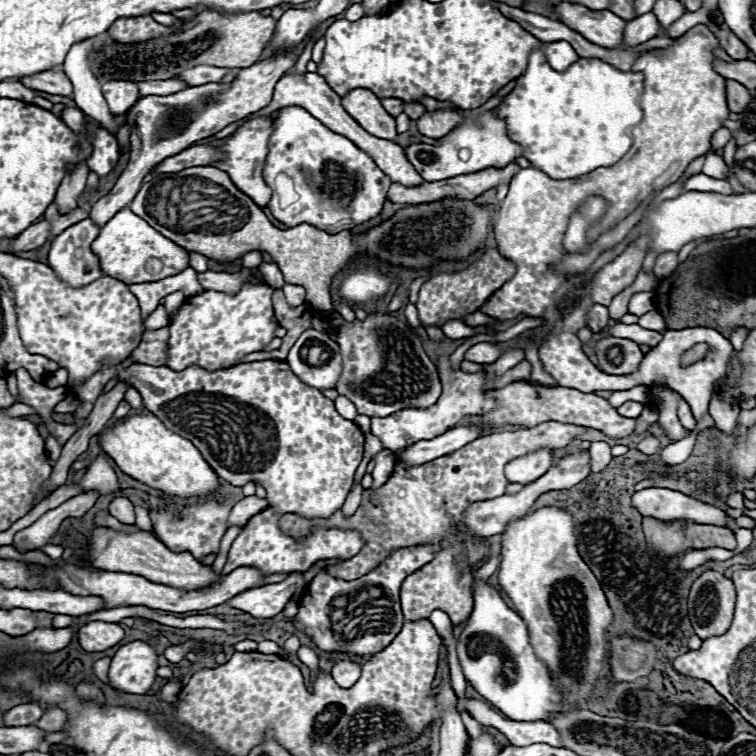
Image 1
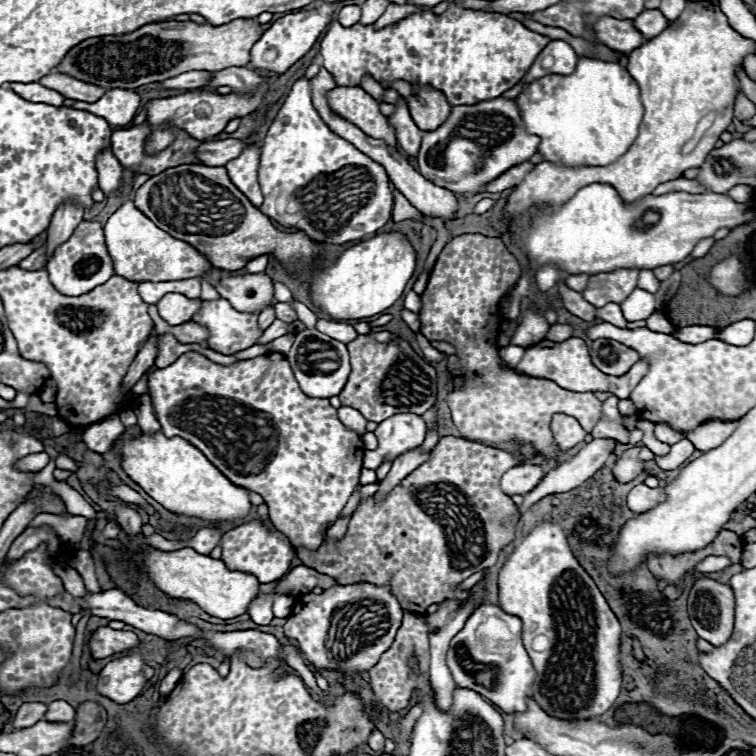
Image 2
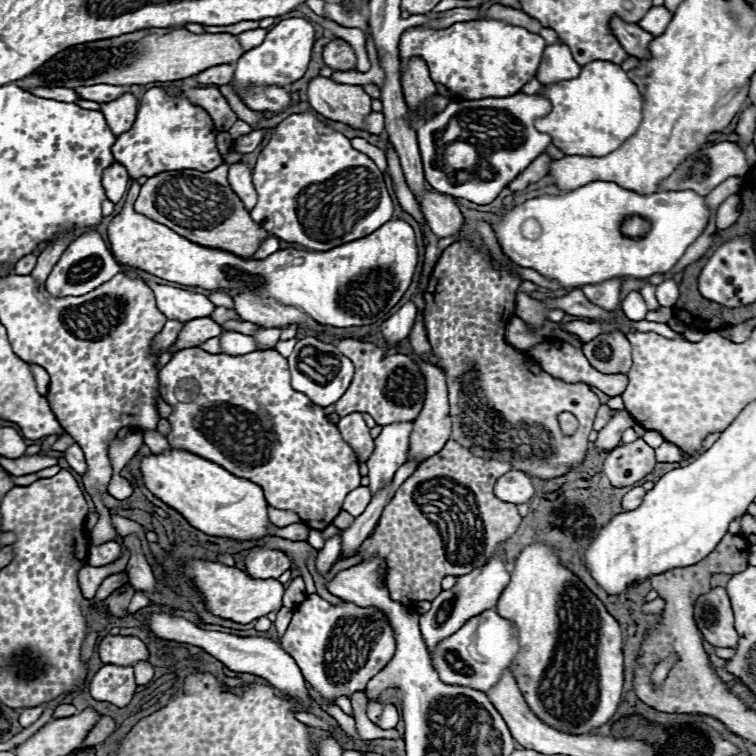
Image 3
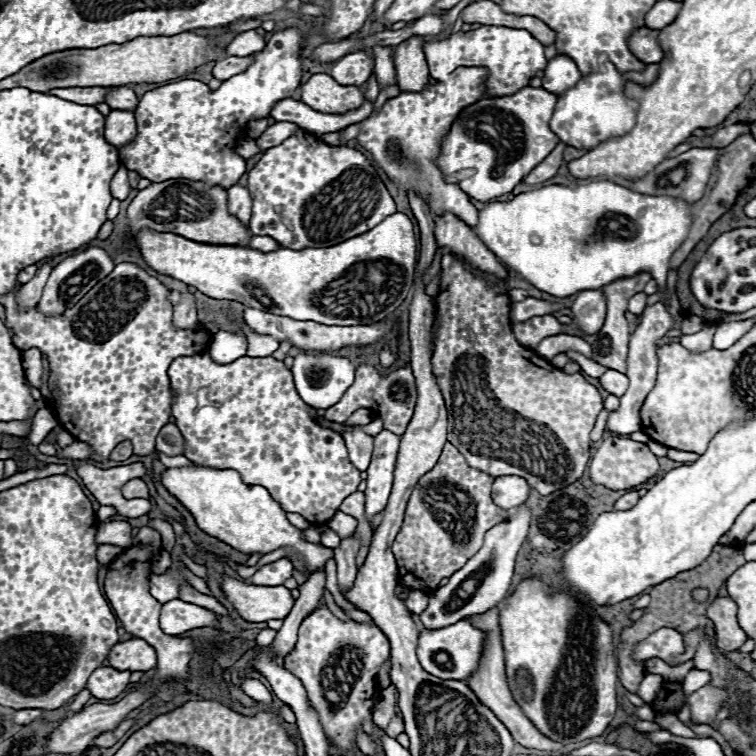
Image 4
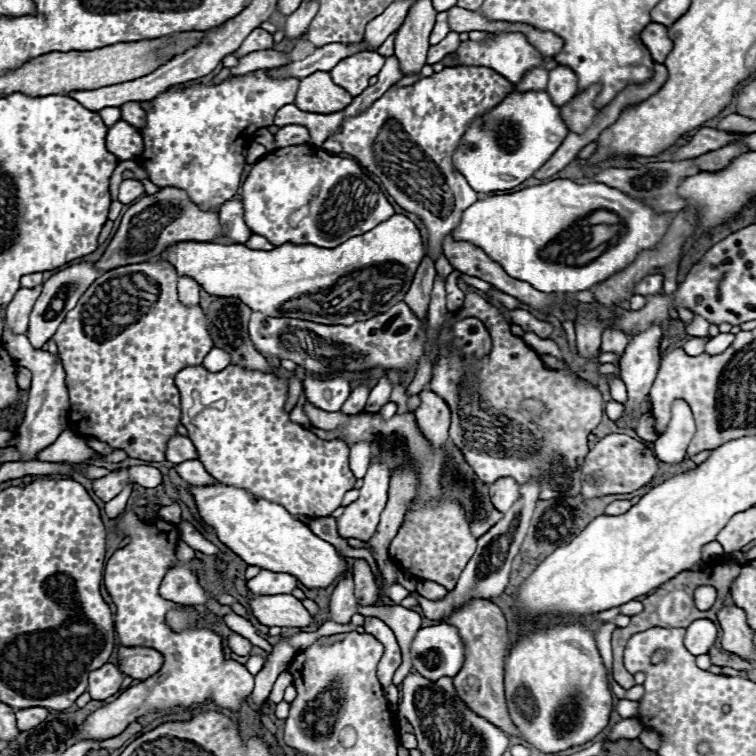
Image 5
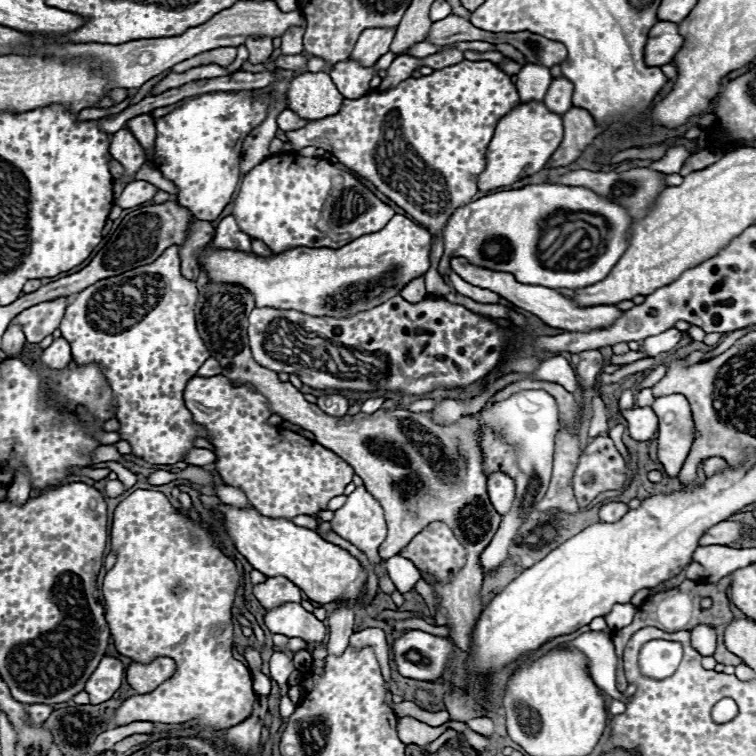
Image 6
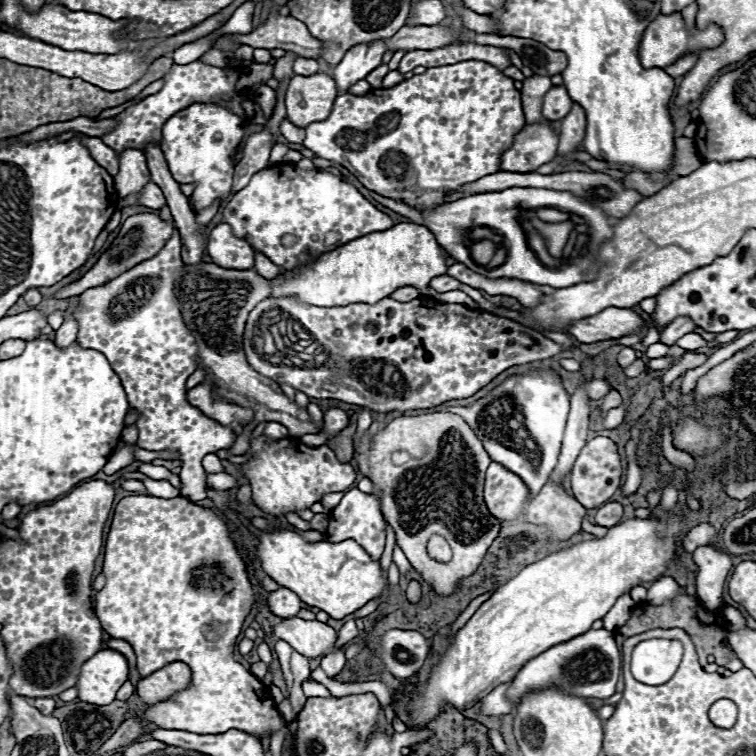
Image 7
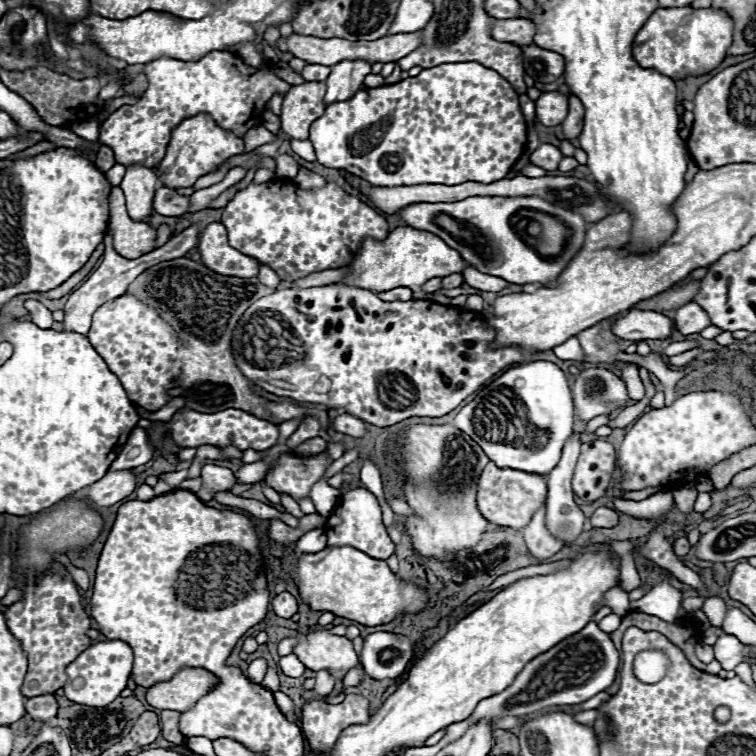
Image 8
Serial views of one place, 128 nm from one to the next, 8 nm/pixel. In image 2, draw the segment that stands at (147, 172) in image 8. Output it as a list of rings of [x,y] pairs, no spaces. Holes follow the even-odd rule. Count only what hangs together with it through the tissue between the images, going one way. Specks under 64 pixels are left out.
[[[110,88],[98,102],[75,101],[72,108],[77,110],[86,110],[104,116],[110,126],[114,128],[124,128],[128,126],[138,108],[140,108],[140,96],[134,90],[124,90],[124,88]]]

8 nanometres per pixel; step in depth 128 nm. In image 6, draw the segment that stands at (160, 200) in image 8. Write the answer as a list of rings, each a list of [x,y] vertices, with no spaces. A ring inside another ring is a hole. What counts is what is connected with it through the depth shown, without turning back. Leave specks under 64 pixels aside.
[[[134,180],[134,182],[130,182],[124,188],[124,192],[120,194],[120,198],[116,200],[116,206],[120,206],[120,208],[134,208],[134,206],[152,202],[152,198],[156,196],[156,192],[158,192],[158,188],[152,186],[150,182]]]

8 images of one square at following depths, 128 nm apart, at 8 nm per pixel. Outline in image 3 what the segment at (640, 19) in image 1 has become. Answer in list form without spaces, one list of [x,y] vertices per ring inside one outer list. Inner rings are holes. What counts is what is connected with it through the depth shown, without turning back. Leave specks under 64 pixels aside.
[[[652,6],[646,16],[638,22],[640,28],[644,28],[646,32],[660,36],[664,32],[664,28],[668,26],[668,20],[672,20],[672,12],[668,12],[668,8],[664,6]]]

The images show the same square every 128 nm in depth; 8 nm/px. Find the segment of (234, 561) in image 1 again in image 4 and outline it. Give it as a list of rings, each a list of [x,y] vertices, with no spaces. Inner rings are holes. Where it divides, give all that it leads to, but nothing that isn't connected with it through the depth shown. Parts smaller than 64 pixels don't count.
[[[282,558],[282,560],[276,560],[276,562],[268,564],[268,566],[262,566],[250,578],[250,582],[256,584],[256,586],[282,586],[288,578],[292,578],[292,572],[294,572],[292,562]]]

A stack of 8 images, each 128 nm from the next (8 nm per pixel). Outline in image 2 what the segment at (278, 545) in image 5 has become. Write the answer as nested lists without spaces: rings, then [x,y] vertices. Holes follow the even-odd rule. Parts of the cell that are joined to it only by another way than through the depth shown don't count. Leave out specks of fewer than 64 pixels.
[[[162,432],[156,436],[136,436],[130,442],[122,446],[122,468],[124,472],[142,486],[158,504],[162,504],[166,510],[188,516],[188,518],[200,518],[210,524],[240,524],[252,510],[250,502],[250,490],[232,484],[198,448],[194,448],[184,438],[166,438]]]

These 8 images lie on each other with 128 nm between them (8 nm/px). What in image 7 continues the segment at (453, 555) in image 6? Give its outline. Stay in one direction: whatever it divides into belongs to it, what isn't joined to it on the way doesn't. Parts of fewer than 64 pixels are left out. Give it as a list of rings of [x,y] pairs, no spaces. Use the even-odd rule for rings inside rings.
[[[432,536],[430,542],[428,542],[428,554],[440,562],[448,562],[452,558],[452,550],[450,546],[446,544],[444,538],[440,536]]]

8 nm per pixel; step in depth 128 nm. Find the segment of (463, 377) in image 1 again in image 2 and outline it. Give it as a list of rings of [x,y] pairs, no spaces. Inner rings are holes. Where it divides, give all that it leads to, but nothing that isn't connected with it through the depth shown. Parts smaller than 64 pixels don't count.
[[[508,344],[508,346],[502,348],[502,360],[504,360],[508,366],[516,366],[516,364],[520,362],[522,354],[524,354],[524,348],[520,348],[520,346]],[[396,414],[380,422],[374,430],[378,436],[378,448],[364,452],[364,468],[378,470],[386,460],[396,460],[396,456],[418,448],[426,436],[426,424],[422,416],[416,414]]]

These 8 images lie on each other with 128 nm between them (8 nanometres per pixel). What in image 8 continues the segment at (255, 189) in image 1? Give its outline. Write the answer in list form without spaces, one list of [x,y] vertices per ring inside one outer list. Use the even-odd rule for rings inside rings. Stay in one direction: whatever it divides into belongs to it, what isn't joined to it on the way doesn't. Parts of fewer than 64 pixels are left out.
[[[220,222],[208,224],[198,236],[198,254],[200,262],[222,276],[258,276],[260,264],[234,250],[228,244],[226,228]]]

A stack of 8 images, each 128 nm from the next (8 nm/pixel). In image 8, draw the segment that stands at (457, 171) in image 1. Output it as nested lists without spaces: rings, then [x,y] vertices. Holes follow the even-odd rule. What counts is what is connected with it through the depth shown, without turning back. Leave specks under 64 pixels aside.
[[[540,144],[532,154],[522,154],[520,160],[512,166],[512,170],[520,172],[526,162],[532,162],[532,164],[544,168],[544,170],[558,170],[558,164],[560,164],[562,158],[564,158],[564,154],[556,146]]]

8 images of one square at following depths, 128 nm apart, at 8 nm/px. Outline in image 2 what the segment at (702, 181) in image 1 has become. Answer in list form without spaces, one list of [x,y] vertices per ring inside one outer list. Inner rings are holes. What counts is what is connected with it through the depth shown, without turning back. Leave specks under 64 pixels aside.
[[[678,178],[678,180],[670,180],[660,184],[652,194],[660,196],[664,192],[704,192],[706,188],[700,186],[696,180],[686,180],[686,178]]]

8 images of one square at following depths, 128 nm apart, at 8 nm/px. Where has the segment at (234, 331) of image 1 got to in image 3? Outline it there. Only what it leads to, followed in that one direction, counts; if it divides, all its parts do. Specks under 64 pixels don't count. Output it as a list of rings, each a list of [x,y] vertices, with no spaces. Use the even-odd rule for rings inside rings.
[[[216,308],[210,316],[212,320],[216,320],[218,324],[224,324],[226,320],[238,320],[238,314],[234,310],[226,310],[226,308]]]

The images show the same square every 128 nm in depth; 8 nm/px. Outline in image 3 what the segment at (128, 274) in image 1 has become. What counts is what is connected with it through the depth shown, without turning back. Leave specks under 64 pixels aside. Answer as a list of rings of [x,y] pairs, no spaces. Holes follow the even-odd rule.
[[[132,180],[122,212],[114,216],[108,226],[112,254],[120,264],[146,270],[168,282],[198,286],[210,292],[232,290],[232,294],[264,294],[284,306],[298,308],[320,324],[348,328],[368,326],[384,320],[388,312],[398,304],[402,294],[408,290],[416,270],[418,250],[414,230],[402,218],[392,218],[376,232],[326,252],[304,252],[286,248],[270,254],[264,260],[254,260],[240,258],[218,248],[194,244],[188,238],[178,236],[170,228],[142,214],[136,214],[134,200],[138,192],[140,184]]]

